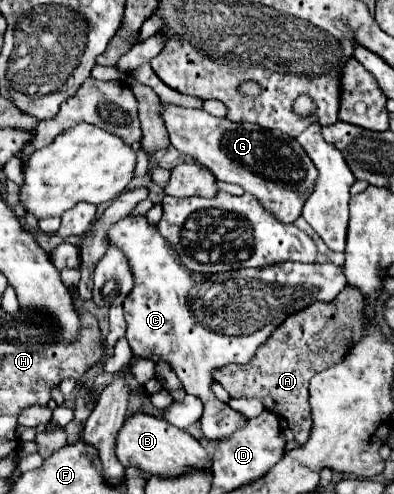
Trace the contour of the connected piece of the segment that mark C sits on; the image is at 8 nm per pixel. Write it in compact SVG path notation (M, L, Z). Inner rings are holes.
M127 216L119 222L115 222L109 228L107 244L119 246L123 250L123 254L127 254L127 258L131 262L131 272L135 274L135 286L133 286L131 294L127 294L125 304L123 304L125 306L125 320L127 320L127 340L129 340L133 354L143 356L143 358L151 358L151 360L165 360L173 366L175 374L183 382L185 392L198 396L203 402L201 430L203 430L205 438L209 438L209 440L227 438L235 430L241 430L245 426L243 414L231 410L225 402L219 401L212 393L211 374L213 374L213 370L227 366L227 364L233 364L233 362L235 364L251 362L257 348L263 342L267 342L271 332L277 326L281 326L291 312L295 312L297 308L301 310L315 300L331 302L347 284L341 266L319 264L319 262L315 262L315 264L281 262L275 266L243 268L237 272L225 272L225 274L213 274L213 276L195 274L179 262L175 250L157 232L157 228L147 222L145 216ZM205 282L211 282L213 290L203 290L201 286Z

